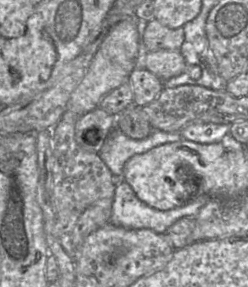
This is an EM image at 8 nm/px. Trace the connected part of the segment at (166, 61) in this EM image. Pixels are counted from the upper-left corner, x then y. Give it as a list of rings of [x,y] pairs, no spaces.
[[[159,50],[149,52],[144,56],[144,66],[163,81],[187,72],[192,79],[201,77],[199,66],[186,66],[185,59],[180,50]]]

